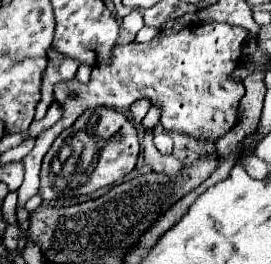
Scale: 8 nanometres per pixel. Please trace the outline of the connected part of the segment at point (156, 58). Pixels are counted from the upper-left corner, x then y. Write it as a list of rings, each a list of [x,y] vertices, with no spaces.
[[[208,23],[198,27],[186,27],[178,33],[166,35],[150,43],[130,43],[114,47],[114,61],[110,65],[100,65],[92,69],[92,77],[86,85],[74,81],[62,81],[54,89],[54,99],[64,105],[64,117],[42,131],[36,137],[34,149],[24,157],[24,183],[18,189],[18,205],[24,207],[26,201],[38,193],[40,185],[40,163],[60,131],[68,129],[78,115],[96,105],[108,107],[130,107],[140,97],[150,97],[152,103],[158,101],[162,107],[162,125],[172,131],[182,131],[192,137],[206,137],[216,141],[222,137],[238,119],[238,101],[244,97],[244,85],[232,81],[230,73],[236,69],[238,57],[242,53],[242,43],[248,31],[228,23]]]

